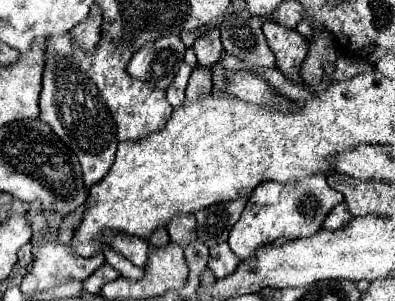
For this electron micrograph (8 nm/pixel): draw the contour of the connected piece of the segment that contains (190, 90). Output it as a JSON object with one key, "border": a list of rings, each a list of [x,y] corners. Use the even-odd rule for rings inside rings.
{"border":[[[194,68],[190,82],[188,82],[188,88],[186,88],[186,100],[196,100],[196,98],[210,94],[210,92],[212,92],[210,72],[204,68]]]}

